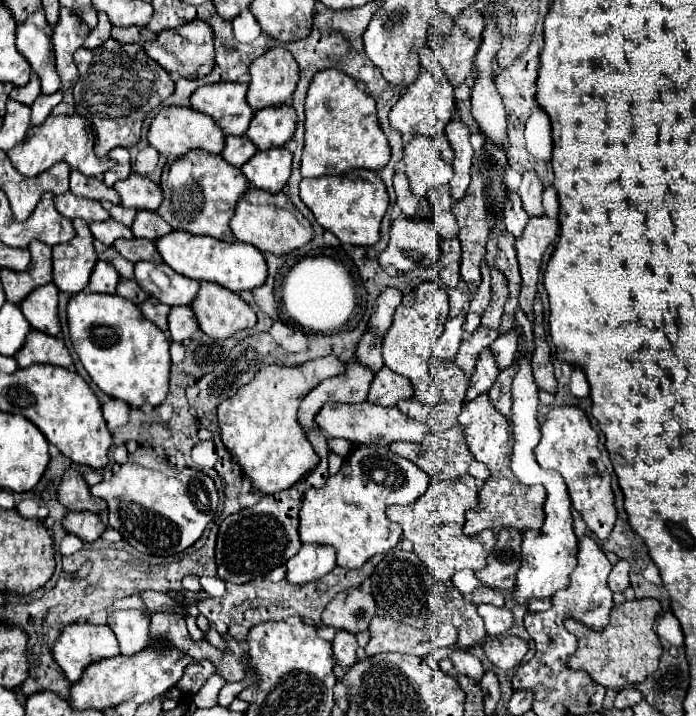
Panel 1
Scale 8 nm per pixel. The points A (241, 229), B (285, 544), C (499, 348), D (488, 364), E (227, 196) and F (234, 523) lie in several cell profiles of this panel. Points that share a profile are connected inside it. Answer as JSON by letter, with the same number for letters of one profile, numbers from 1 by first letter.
{"A":1,"B":2,"C":3,"D":4,"E":5,"F":2}

